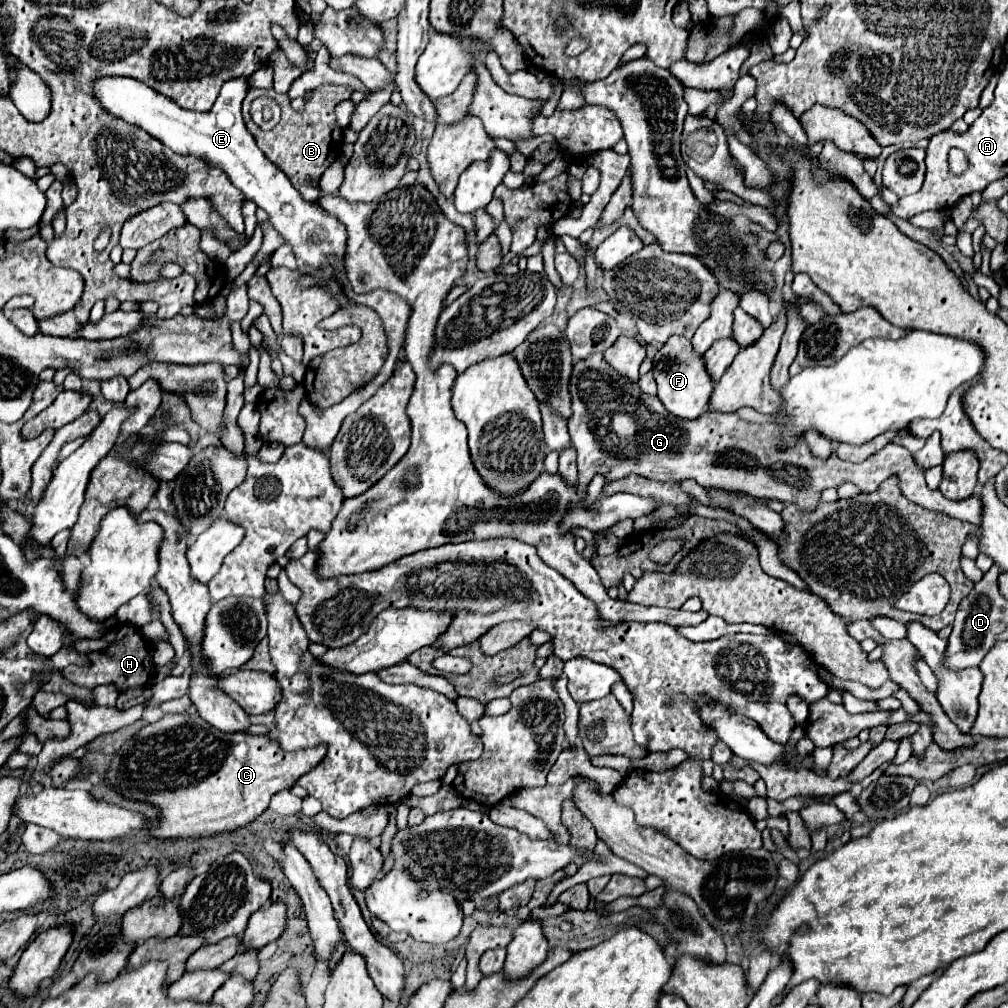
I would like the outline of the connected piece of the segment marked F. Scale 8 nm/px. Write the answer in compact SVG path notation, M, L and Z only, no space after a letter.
M670 338L654 356L654 378L658 384L658 398L664 408L682 420L696 420L708 406L712 394L712 380L704 374L704 364L700 358L692 358L692 346L688 338Z

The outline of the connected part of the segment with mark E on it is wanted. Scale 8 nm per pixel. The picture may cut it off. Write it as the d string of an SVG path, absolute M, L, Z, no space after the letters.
M240 76L224 82L220 96L216 98L210 112L194 112L184 110L170 98L156 94L150 86L136 82L134 78L100 78L94 84L94 94L98 102L116 118L122 118L128 124L134 124L146 130L150 136L158 138L164 146L172 148L184 156L206 158L208 164L224 168L232 184L246 194L248 200L256 202L258 208L270 214L270 224L284 236L286 244L294 248L298 262L310 266L324 266L328 270L328 256L344 258L344 226L330 218L320 204L312 204L302 200L300 192L290 184L288 176L280 172L256 146L254 136L246 130L242 120L242 100L248 94L248 76Z

